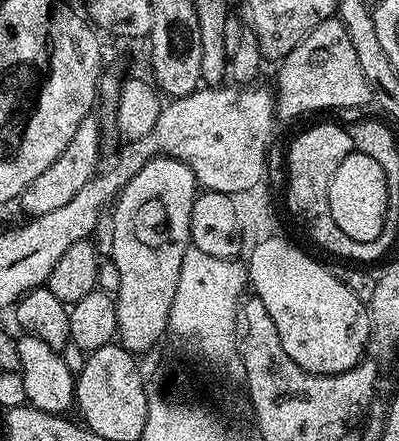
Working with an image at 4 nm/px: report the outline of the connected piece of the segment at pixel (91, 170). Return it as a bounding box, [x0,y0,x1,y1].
[20,115,102,218]

